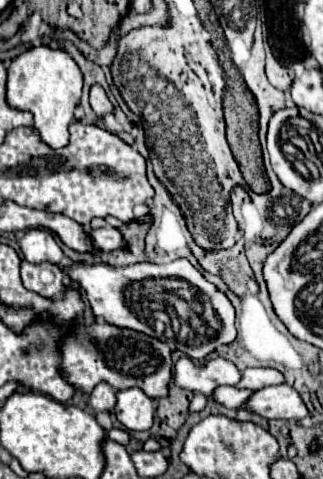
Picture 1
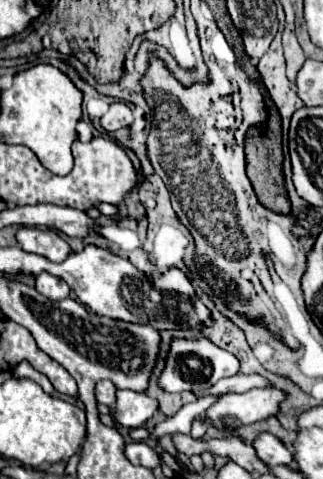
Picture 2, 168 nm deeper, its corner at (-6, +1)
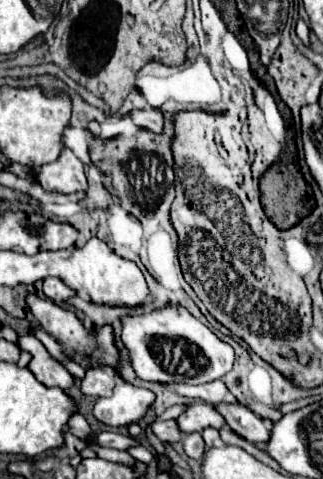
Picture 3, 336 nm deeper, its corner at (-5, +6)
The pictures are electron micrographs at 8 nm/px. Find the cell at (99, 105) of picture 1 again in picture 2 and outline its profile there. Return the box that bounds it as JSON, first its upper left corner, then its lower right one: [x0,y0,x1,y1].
[100,103,134,133]

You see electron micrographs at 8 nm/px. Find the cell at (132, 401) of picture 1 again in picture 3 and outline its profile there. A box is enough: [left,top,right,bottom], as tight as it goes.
[93,384,155,426]

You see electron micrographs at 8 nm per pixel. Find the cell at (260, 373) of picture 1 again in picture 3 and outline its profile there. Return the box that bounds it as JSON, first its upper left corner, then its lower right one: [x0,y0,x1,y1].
[169,380,227,404]

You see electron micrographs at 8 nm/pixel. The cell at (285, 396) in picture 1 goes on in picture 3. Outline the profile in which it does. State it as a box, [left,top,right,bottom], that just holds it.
[177,402,225,434]

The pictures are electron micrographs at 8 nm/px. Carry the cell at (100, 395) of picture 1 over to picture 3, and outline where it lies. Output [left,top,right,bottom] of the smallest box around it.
[81,370,115,398]

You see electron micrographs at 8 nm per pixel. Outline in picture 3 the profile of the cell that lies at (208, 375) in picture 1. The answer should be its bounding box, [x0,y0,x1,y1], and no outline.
[121,308,235,384]

